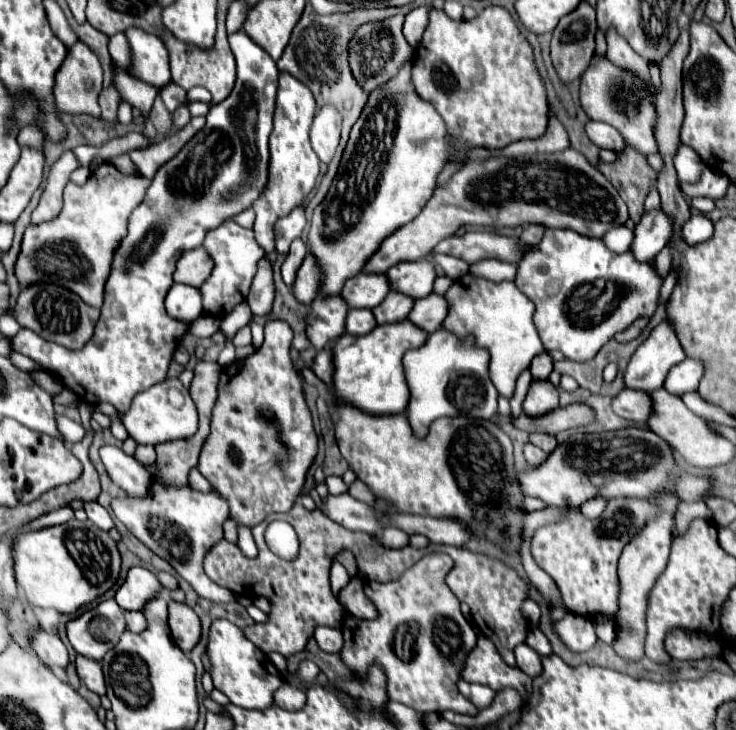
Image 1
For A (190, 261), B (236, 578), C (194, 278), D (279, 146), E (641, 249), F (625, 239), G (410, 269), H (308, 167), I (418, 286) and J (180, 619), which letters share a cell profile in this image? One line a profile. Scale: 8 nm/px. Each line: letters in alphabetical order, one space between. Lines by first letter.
A C
B
D H
E
F
G I
J

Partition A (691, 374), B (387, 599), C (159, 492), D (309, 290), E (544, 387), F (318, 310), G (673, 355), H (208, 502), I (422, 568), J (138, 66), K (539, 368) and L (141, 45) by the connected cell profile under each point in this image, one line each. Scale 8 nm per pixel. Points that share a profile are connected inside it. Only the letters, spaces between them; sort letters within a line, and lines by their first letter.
A
B I
C H
D
E
F
G
J L
K

